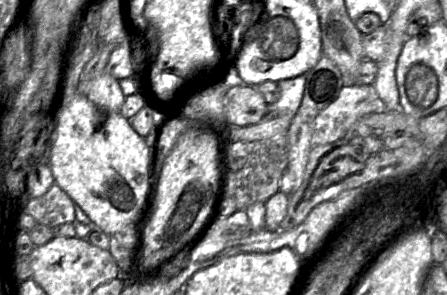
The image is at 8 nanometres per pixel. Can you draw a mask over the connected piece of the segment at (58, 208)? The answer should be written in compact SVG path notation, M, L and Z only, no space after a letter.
M57 184L44 195L28 199L24 212L50 228L75 221L74 202Z

